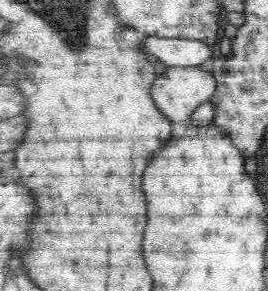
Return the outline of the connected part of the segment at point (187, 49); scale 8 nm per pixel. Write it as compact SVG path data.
M157 34L148 35L142 42L142 52L155 56L165 66L195 66L203 64L216 53L217 46L205 44L201 40L168 39Z

